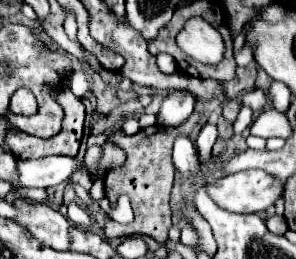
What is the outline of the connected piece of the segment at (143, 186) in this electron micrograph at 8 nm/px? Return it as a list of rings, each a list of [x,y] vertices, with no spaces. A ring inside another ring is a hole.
[[[186,125],[179,127],[148,127],[138,131],[136,135],[128,137],[122,131],[114,131],[110,135],[116,145],[120,145],[126,151],[126,163],[122,167],[116,167],[106,173],[104,177],[104,189],[106,197],[110,203],[114,203],[120,195],[128,195],[132,209],[134,209],[134,221],[128,225],[120,225],[112,219],[106,221],[104,225],[104,235],[108,239],[114,237],[130,237],[130,235],[148,235],[156,239],[158,243],[168,241],[168,229],[172,227],[172,211],[170,211],[170,189],[172,189],[172,179],[174,179],[174,163],[172,163],[172,143],[178,133],[188,131]]]

